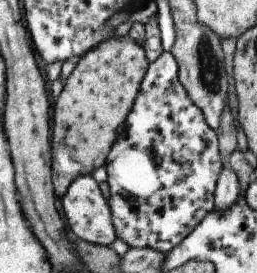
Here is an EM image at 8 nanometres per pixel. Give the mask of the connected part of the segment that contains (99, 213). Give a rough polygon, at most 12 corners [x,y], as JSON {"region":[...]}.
{"region":[[91,175],[61,196],[68,232],[110,246],[116,238],[108,204]]}

